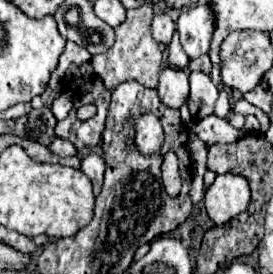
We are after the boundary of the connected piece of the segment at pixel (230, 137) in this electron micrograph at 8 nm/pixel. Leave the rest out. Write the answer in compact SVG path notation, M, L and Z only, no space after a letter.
M207 116L203 120L199 120L193 130L197 132L197 136L207 144L219 144L219 142L235 142L239 140L239 130L235 130L227 118L217 118L217 116Z

